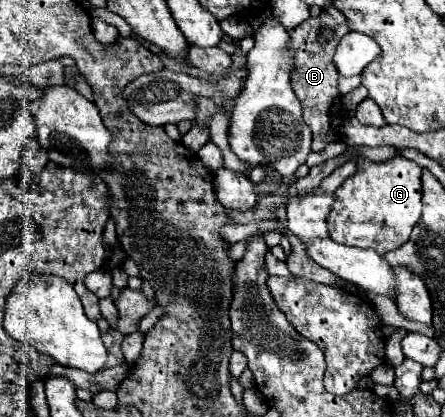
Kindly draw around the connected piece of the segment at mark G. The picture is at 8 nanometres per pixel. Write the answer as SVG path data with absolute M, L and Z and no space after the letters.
M391 157L381 163L359 159L357 171L333 193L335 203L327 215L329 237L341 245L373 249L379 255L399 249L407 243L411 229L421 215L419 173L421 167L405 157Z

